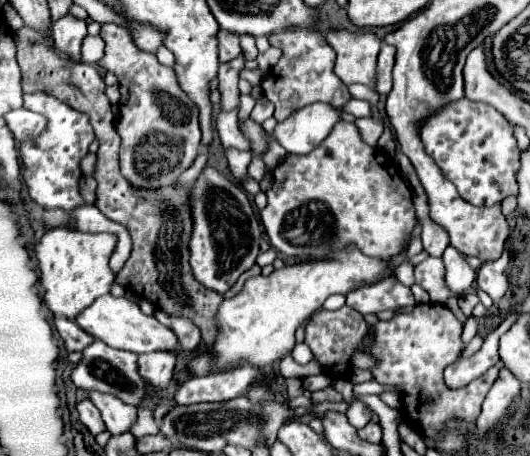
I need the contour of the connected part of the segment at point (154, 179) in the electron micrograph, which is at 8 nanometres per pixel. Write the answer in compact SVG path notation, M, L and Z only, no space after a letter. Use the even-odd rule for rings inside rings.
M103 22L99 36L105 42L105 54L97 66L113 72L121 84L121 116L117 128L121 136L121 174L139 188L169 186L197 156L201 144L199 108L179 90L173 68L169 70L159 64L155 54L137 50L125 28Z

